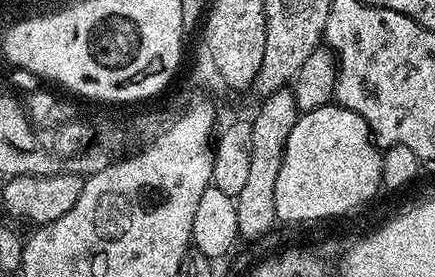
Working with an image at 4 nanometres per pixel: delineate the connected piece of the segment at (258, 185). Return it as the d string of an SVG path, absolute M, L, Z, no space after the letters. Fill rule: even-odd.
M291 87L280 88L277 92L269 92L251 117L252 137L250 138L250 171L246 186L238 190L234 197L238 210L238 230L246 241L256 240L264 236L278 224L274 210L274 185L278 182L278 170L282 170L282 158L286 150L286 142L290 138L290 130L294 130L298 119L296 99Z

